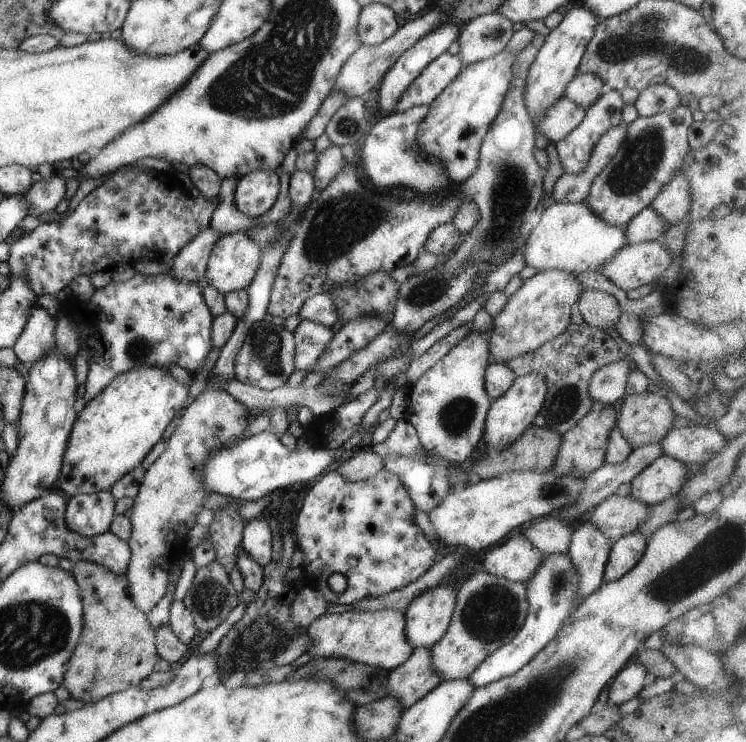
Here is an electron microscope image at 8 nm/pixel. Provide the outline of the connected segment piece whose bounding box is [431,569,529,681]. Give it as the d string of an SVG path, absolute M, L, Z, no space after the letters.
M484 569L470 576L458 589L456 606L444 636L431 646L432 668L442 681L467 678L487 656L518 633L528 610L526 583L492 576Z

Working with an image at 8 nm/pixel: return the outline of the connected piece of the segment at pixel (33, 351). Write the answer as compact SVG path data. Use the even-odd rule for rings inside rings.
M39 304L32 306L26 322L26 330L13 346L17 359L26 366L30 366L42 358L50 348L56 346L55 328L54 316L50 316Z

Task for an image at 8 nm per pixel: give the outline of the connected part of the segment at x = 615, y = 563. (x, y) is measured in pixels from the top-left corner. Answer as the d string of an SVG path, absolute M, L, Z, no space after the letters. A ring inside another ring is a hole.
M633 531L622 536L614 545L606 562L603 580L614 581L620 579L640 561L647 546L645 536L640 532Z

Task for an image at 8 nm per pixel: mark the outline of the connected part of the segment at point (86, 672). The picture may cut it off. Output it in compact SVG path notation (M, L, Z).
M88 561L75 562L71 573L80 587L84 630L67 662L62 685L71 698L89 705L109 694L140 684L154 672L159 656L155 630L148 621L148 615L134 604L126 575L114 574L108 568Z

